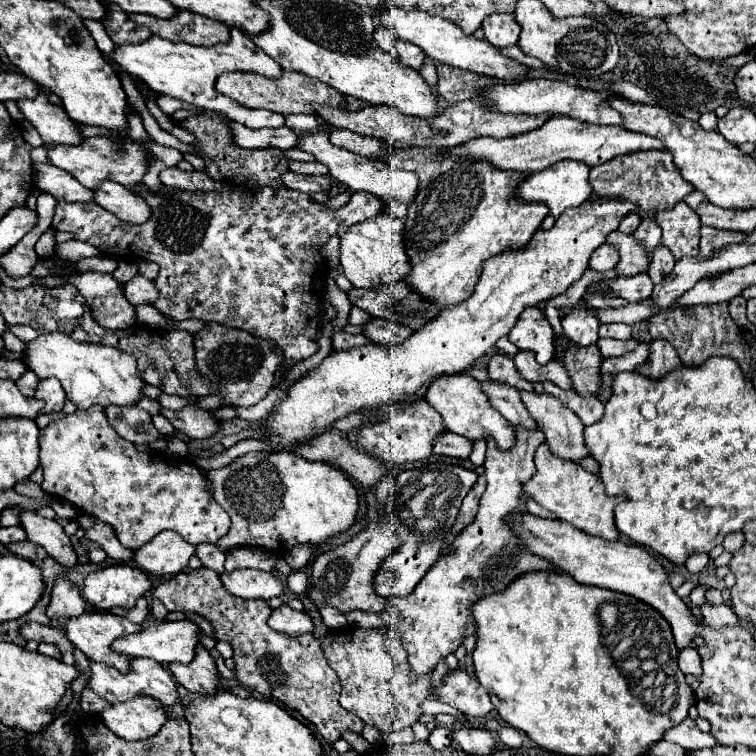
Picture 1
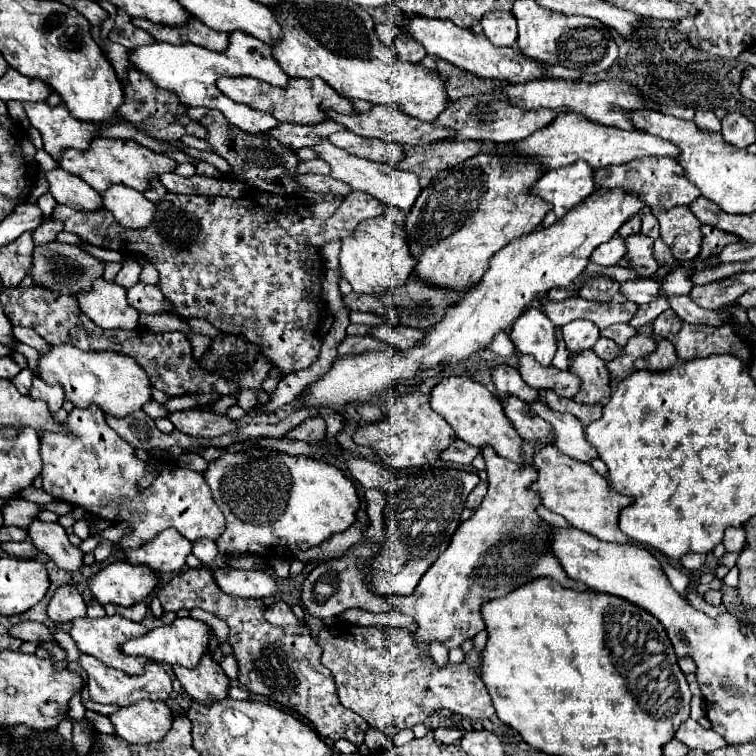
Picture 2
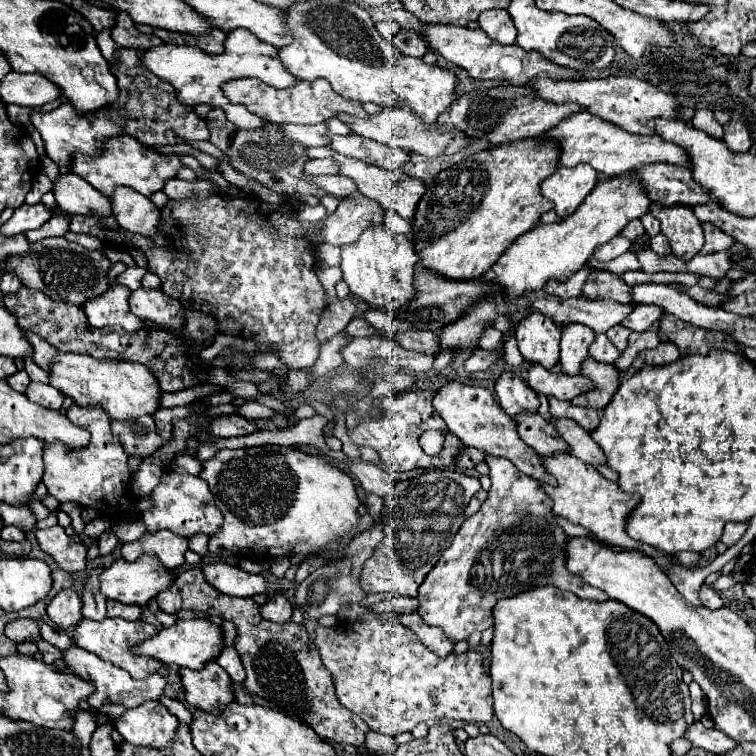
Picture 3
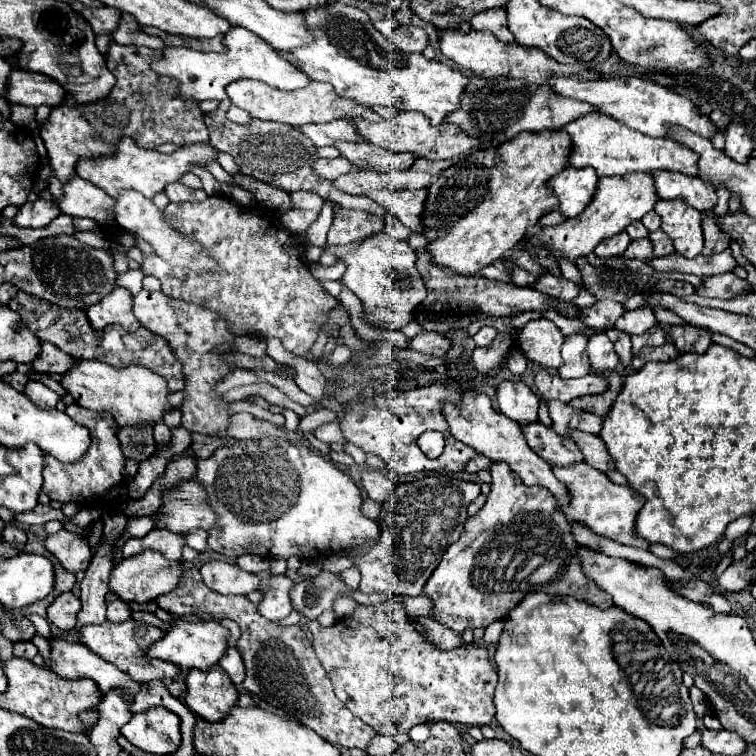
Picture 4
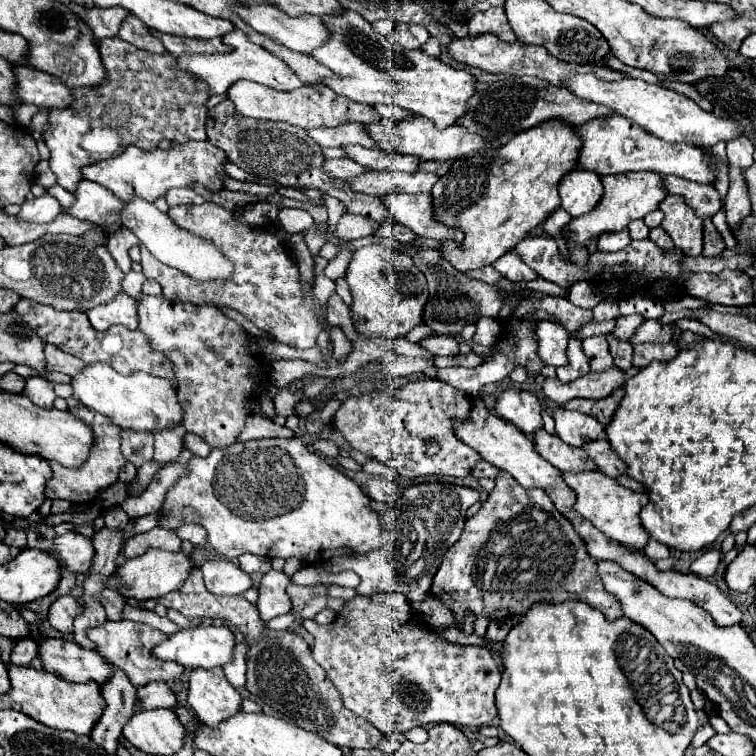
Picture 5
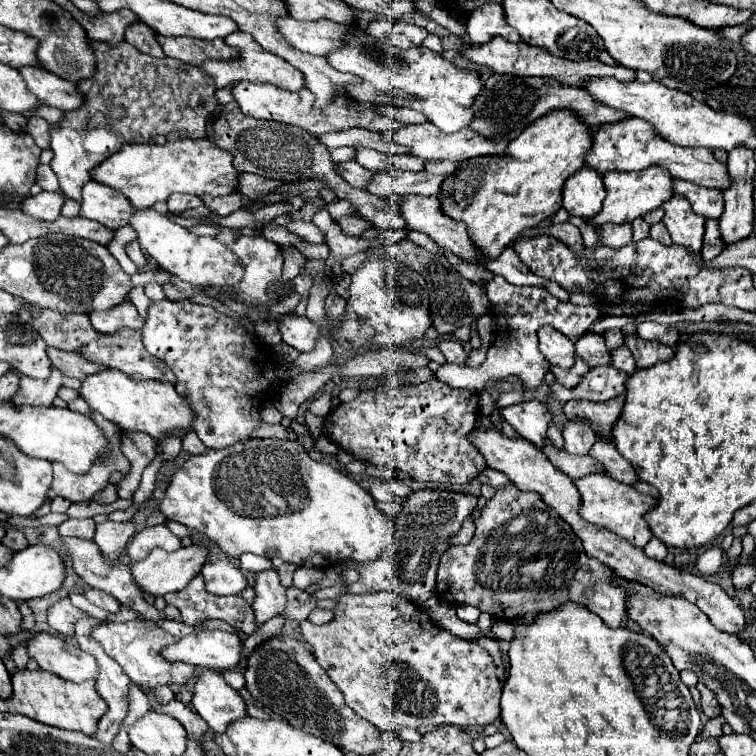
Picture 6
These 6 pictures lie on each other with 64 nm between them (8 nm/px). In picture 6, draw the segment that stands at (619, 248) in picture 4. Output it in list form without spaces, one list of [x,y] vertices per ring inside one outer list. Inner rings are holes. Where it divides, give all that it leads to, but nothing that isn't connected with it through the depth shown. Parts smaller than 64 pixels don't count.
[[[620,224],[620,228],[606,226],[600,232],[600,242],[608,248],[622,248],[632,240],[632,226],[630,224]]]

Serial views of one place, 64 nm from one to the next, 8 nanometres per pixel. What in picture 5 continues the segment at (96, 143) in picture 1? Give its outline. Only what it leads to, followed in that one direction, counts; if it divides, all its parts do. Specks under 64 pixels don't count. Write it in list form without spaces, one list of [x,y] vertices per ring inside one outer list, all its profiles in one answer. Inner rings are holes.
[[[186,142],[186,144],[172,144],[170,150],[140,150],[136,146],[126,146],[124,152],[116,158],[100,160],[96,164],[88,164],[82,168],[82,176],[86,180],[92,180],[104,188],[108,188],[116,198],[128,200],[128,196],[138,194],[140,198],[154,202],[156,198],[164,196],[168,188],[184,188],[190,182],[200,182],[206,188],[220,190],[222,180],[220,176],[226,174],[222,170],[222,164],[226,160],[226,154],[212,146],[210,142]]]

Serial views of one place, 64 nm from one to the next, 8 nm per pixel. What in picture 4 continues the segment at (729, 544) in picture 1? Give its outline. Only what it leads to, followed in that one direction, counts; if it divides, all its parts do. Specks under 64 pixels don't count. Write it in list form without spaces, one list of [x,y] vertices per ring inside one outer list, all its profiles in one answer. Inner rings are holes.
[[[744,516],[744,518],[740,518],[740,520],[734,520],[732,524],[728,524],[728,530],[724,532],[724,540],[734,542],[736,538],[744,536],[744,534],[750,530],[750,524],[752,524],[752,518],[750,518],[750,516]]]

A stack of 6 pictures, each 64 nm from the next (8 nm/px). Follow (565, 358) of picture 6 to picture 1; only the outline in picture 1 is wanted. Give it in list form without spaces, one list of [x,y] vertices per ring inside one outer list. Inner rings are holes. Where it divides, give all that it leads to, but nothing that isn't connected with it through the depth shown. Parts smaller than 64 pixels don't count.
[[[524,308],[518,316],[516,326],[508,334],[510,342],[516,344],[520,350],[536,352],[536,360],[546,364],[554,358],[554,330],[548,324],[544,312],[540,308]]]

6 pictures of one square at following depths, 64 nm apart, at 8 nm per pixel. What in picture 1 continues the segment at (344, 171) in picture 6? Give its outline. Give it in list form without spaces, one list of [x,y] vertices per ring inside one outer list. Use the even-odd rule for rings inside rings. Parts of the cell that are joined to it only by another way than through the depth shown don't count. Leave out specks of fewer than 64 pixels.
[[[290,160],[290,172],[296,172],[296,174],[328,174],[328,168],[320,162],[294,162],[294,160]]]

